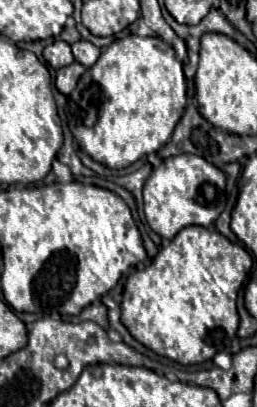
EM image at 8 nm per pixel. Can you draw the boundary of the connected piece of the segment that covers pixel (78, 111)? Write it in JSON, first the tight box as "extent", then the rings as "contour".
{"extent":[69,34,187,170],"contour":[[[129,34],[129,36],[125,36],[125,38],[119,38],[119,40],[111,42],[111,44],[101,52],[99,60],[97,60],[91,68],[87,68],[85,74],[79,78],[79,84],[77,84],[75,92],[71,94],[71,100],[69,100],[69,128],[71,128],[71,132],[73,132],[73,136],[75,136],[77,144],[79,144],[79,148],[83,148],[93,160],[97,160],[97,162],[103,164],[103,166],[109,166],[109,168],[117,168],[117,170],[119,170],[119,168],[127,168],[129,164],[137,162],[141,156],[147,156],[147,154],[159,150],[159,148],[171,138],[173,128],[175,128],[175,124],[179,122],[179,118],[181,118],[181,114],[183,114],[183,110],[185,110],[185,100],[187,100],[187,94],[185,94],[183,64],[177,60],[175,50],[173,50],[169,44],[165,44],[161,38],[157,38],[157,36],[143,38],[143,36]]]}

